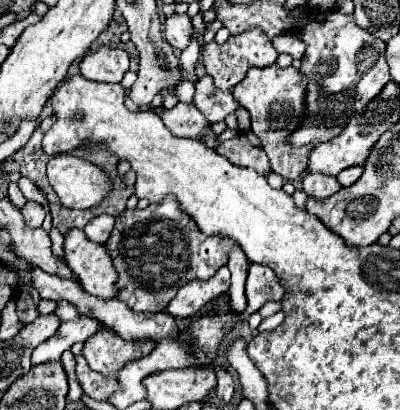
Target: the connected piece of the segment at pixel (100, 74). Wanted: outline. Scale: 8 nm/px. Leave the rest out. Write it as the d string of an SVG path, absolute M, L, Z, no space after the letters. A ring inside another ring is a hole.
M102 45L80 61L80 73L92 81L120 83L124 73L128 71L128 63L130 57L124 49Z

